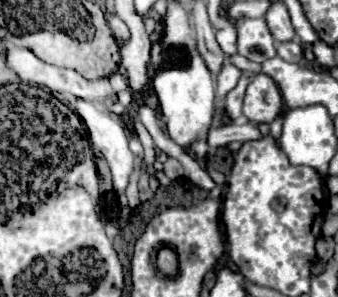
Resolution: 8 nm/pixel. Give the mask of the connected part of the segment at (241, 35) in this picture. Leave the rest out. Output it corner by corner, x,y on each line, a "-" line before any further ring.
238,18
236,20
236,52
252,62
264,62
276,56
274,38
264,18

